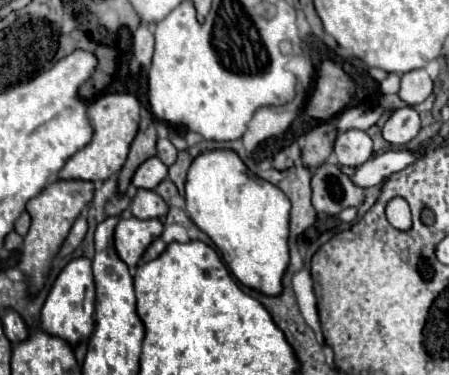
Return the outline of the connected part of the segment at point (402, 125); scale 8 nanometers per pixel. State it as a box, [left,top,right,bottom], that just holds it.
[383,107,421,147]

